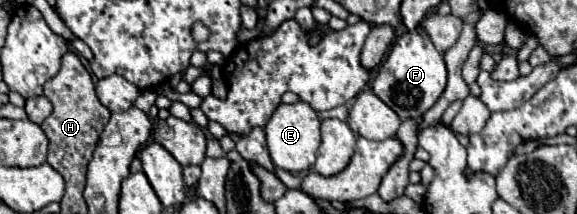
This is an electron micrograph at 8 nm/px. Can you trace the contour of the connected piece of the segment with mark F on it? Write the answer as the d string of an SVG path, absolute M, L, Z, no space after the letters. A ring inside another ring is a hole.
M406 32L396 38L386 62L380 66L378 76L372 84L376 96L382 96L394 112L398 112L400 120L418 118L426 110L430 110L446 86L446 64L444 56L434 48L432 40L426 34Z

